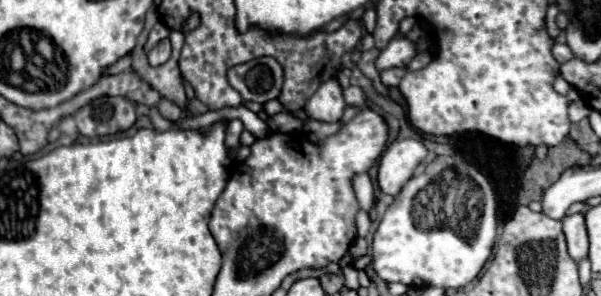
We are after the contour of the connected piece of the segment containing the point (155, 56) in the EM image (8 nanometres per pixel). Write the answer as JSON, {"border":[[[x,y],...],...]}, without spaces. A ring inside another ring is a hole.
{"border":[[[168,38],[160,40],[160,42],[148,52],[148,62],[150,62],[150,66],[162,66],[162,64],[170,58],[170,52],[172,52],[170,40],[168,40]]]}

